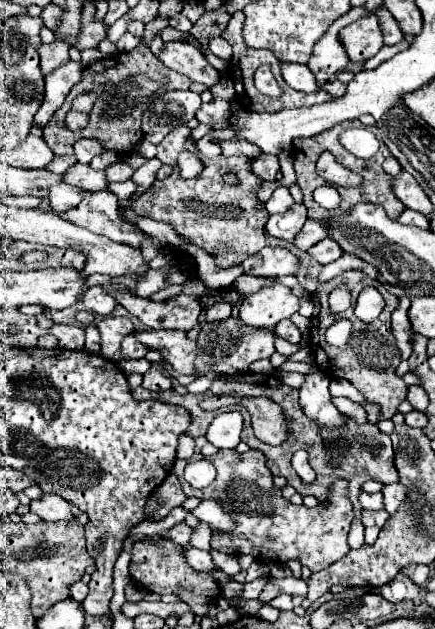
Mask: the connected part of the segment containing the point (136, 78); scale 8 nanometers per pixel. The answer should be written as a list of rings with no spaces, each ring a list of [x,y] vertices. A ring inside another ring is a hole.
[[[142,42],[132,52],[118,52],[114,56],[102,58],[102,60],[86,66],[84,74],[82,74],[82,80],[78,82],[78,86],[74,86],[70,90],[70,94],[66,96],[62,108],[54,112],[54,116],[52,116],[50,124],[46,126],[42,138],[54,154],[72,154],[72,146],[74,146],[76,140],[92,138],[92,140],[102,142],[104,150],[116,150],[116,152],[122,152],[124,156],[128,156],[136,148],[136,144],[142,140],[140,124],[142,124],[144,110],[156,98],[164,96],[166,92],[170,92],[170,90],[188,90],[190,84],[192,84],[192,80],[188,80],[186,76],[174,74],[174,70],[162,66],[162,62],[158,62],[158,58]],[[96,86],[104,86],[104,90],[98,94],[98,100],[94,102],[94,108],[90,110],[88,124],[82,130],[76,130],[76,132],[68,130],[66,128],[66,112],[70,110],[74,98],[80,96],[80,94],[92,92]]]

